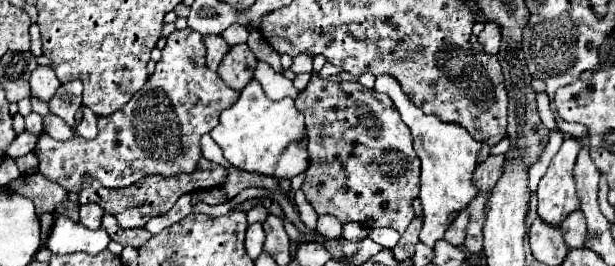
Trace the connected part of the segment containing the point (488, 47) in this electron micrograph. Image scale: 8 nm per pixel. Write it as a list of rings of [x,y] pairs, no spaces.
[[[487,23],[485,29],[479,33],[479,43],[483,45],[483,51],[489,55],[497,55],[501,45],[501,29],[495,23]]]

